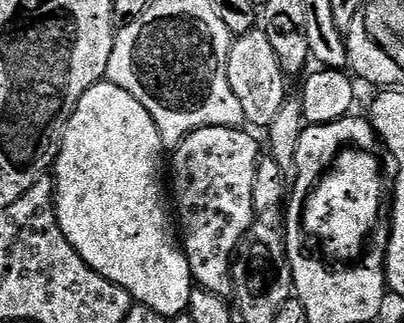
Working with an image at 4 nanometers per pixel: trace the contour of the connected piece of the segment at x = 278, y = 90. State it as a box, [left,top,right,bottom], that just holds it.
[228,30,286,130]

